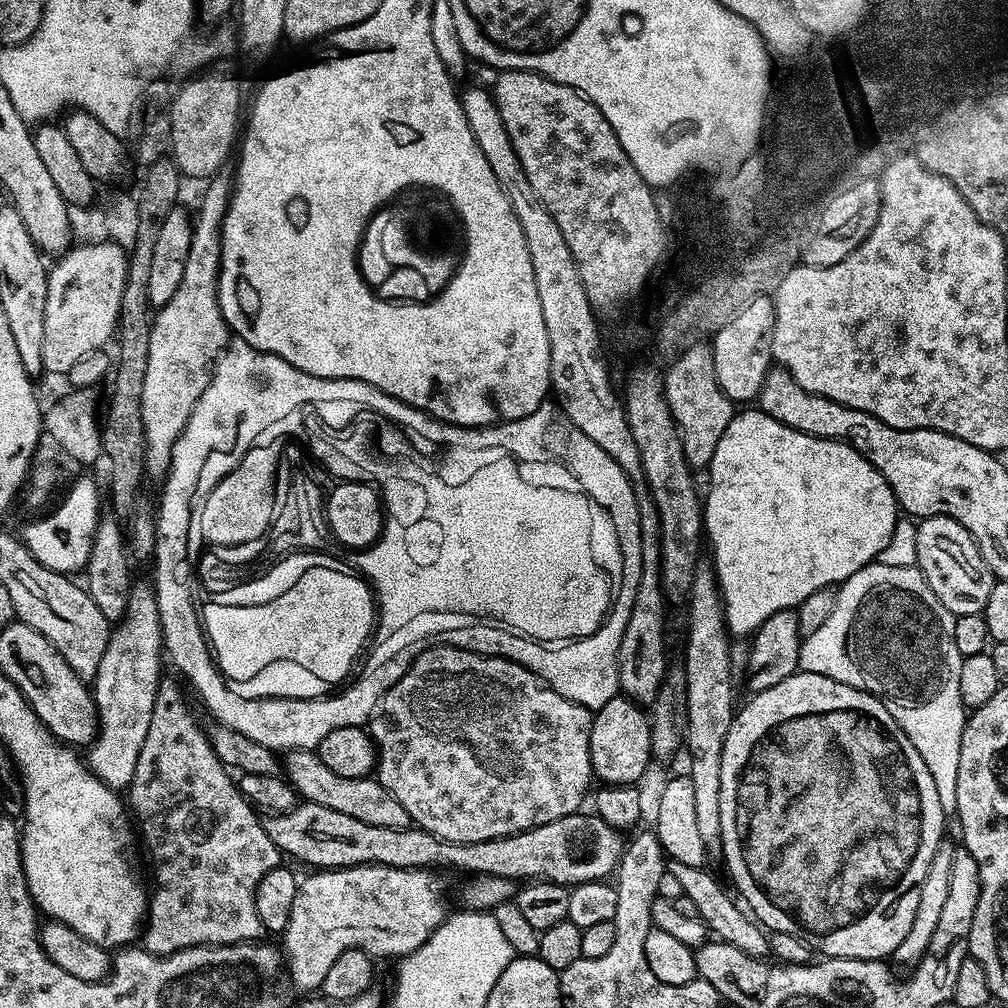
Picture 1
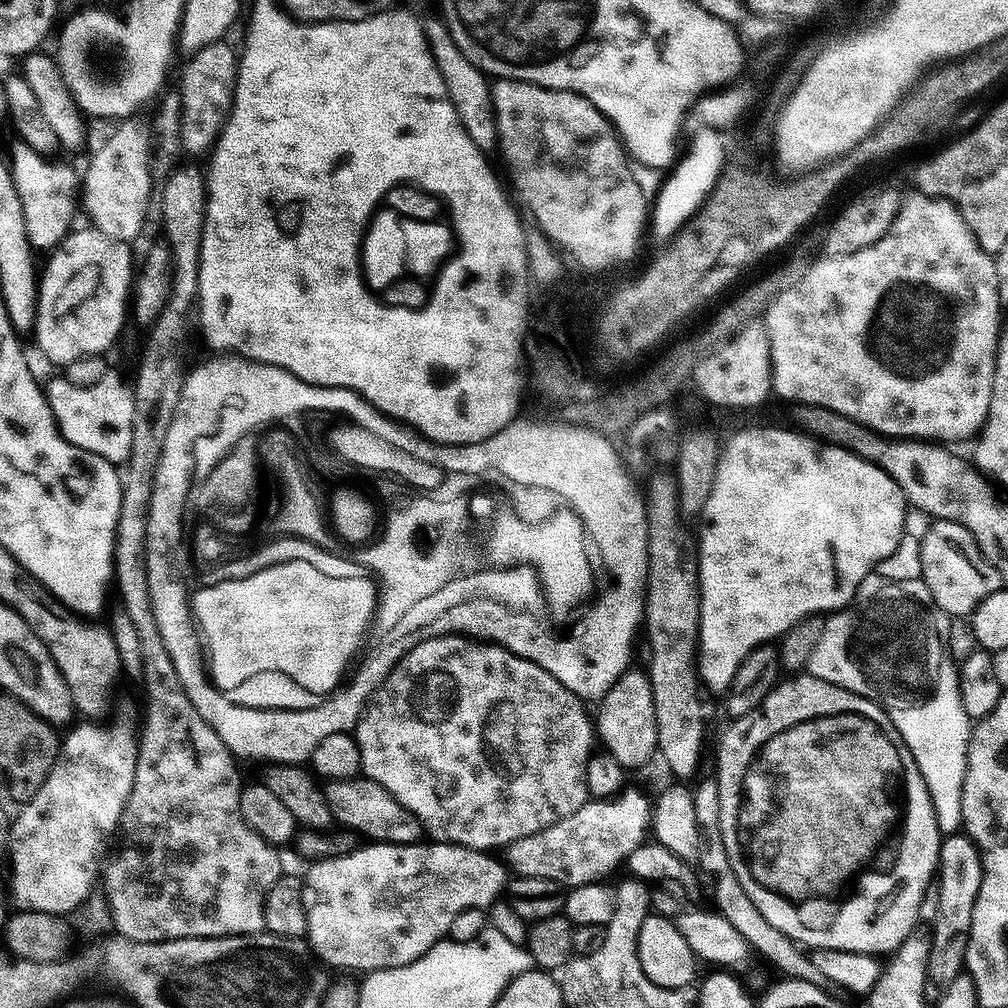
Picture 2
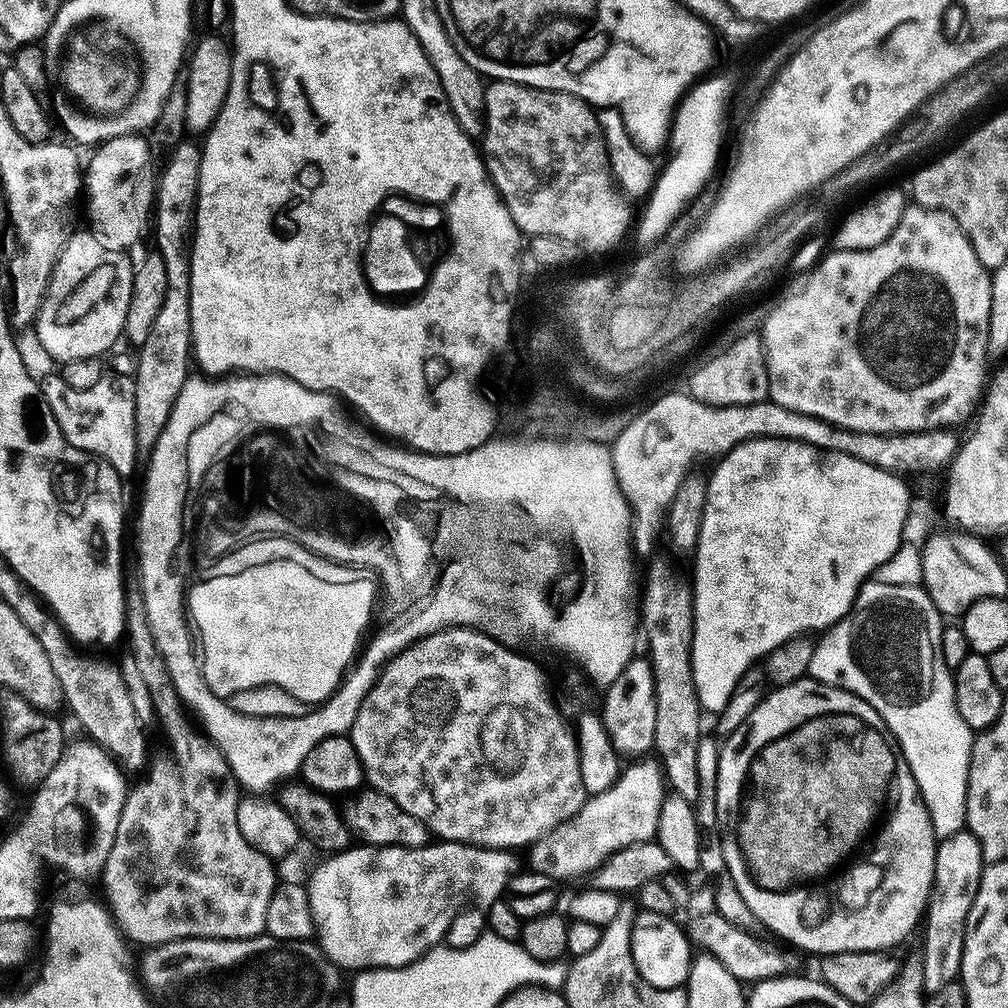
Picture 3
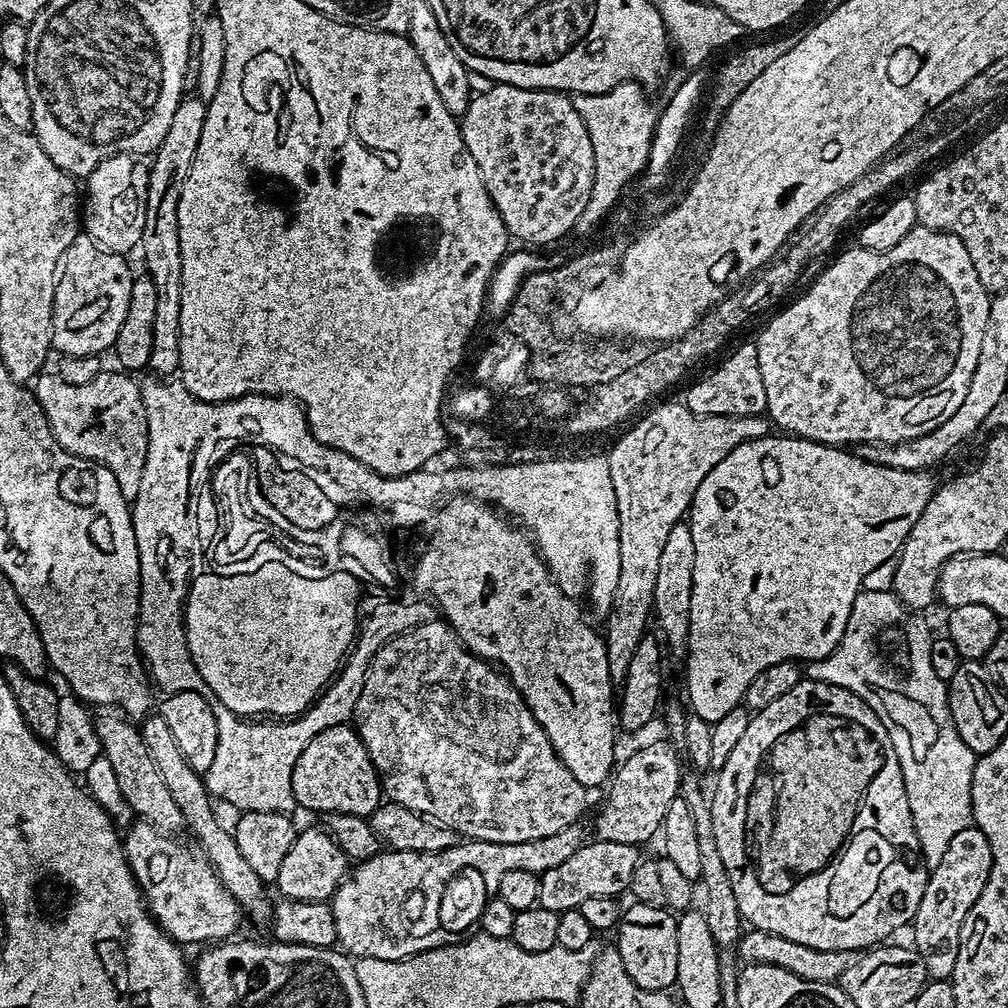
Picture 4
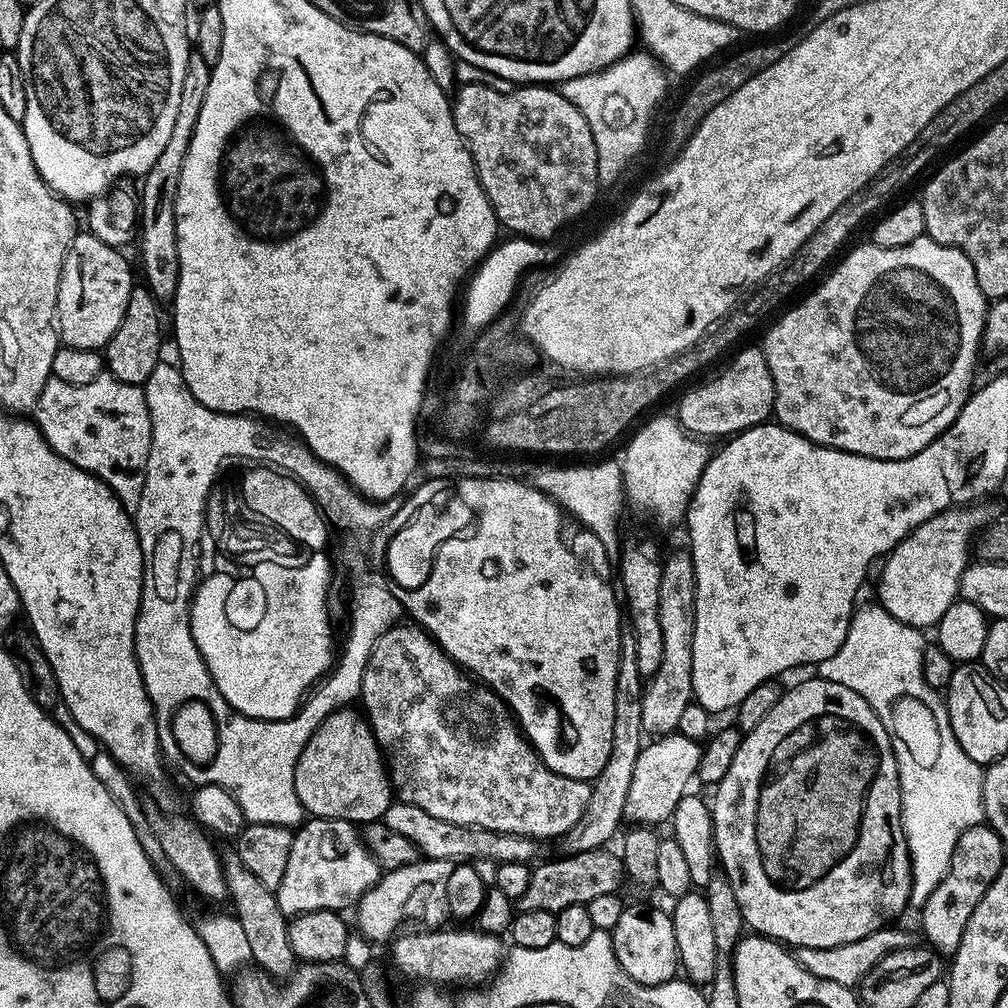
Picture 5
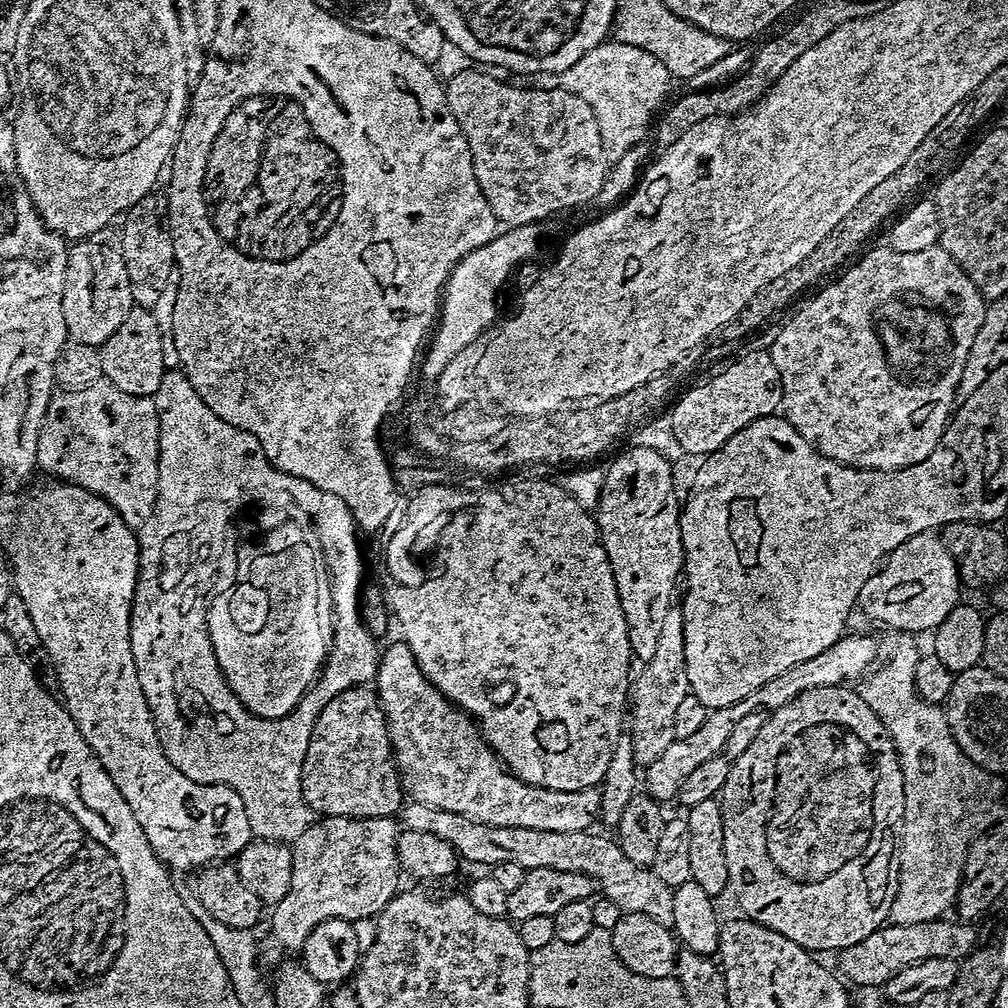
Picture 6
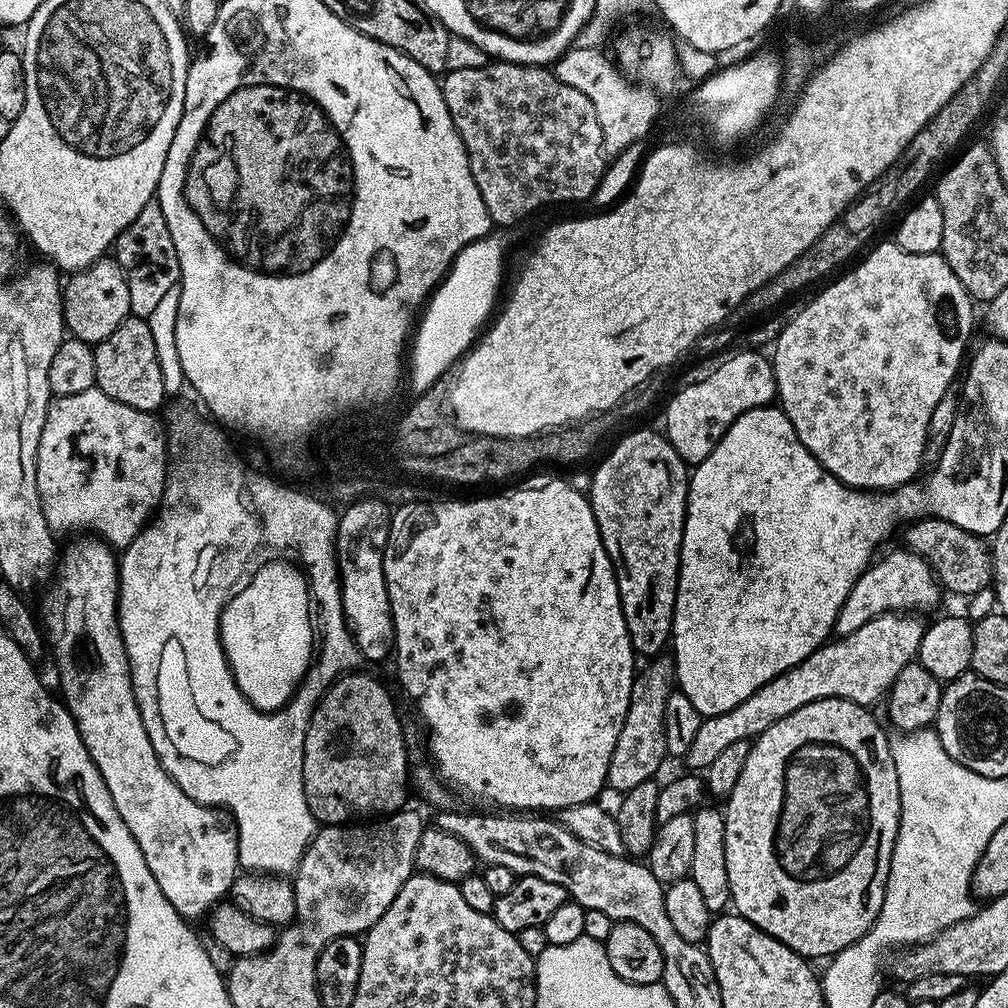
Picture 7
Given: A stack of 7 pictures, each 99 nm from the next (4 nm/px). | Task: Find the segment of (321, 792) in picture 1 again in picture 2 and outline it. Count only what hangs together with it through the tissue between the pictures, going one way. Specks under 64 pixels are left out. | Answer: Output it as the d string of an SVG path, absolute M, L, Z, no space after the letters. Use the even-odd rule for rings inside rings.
M363 774L351 780L329 780L323 785L322 791L332 811L333 821L345 829L384 844L415 844L421 839L422 829L418 818L414 818L406 806L398 803L390 790Z

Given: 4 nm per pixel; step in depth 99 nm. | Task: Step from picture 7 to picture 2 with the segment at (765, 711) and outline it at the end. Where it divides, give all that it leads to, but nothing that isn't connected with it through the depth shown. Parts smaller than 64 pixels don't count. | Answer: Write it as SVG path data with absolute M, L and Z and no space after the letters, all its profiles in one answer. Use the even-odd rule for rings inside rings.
M627 787L624 792L615 798L607 800L589 799L574 814L538 830L534 834L526 834L526 838L518 838L506 849L506 864L516 876L529 876L530 878L550 878L569 889L579 884L594 884L608 878L616 867L623 865L630 853L638 845L645 843L650 832L651 809L650 802L644 798L638 789Z

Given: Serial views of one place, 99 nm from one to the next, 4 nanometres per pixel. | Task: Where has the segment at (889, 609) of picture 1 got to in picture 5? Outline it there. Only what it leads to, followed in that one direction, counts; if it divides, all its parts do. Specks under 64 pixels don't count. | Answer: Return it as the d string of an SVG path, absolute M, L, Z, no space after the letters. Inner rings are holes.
M872 602L863 608L857 607L852 613L852 621L848 627L846 638L842 642L842 646L830 658L826 658L818 666L819 679L829 680L830 682L838 682L842 686L846 686L850 690L854 690L862 698L866 698L866 702L878 714L878 718L882 722L882 726L888 731L888 735L892 737L892 749L896 755L896 769L900 775L900 825L904 831L906 838L906 846L908 847L908 861L912 863L912 895L911 899L916 902L922 902L934 890L934 886L938 886L938 882L942 882L942 878L950 870L950 858L954 858L954 846L958 846L958 838L962 838L962 834L970 826L985 823L984 819L984 799L982 798L982 786L984 785L984 768L978 762L974 762L962 750L962 746L958 746L958 738L954 738L954 730L950 726L950 718L945 701L942 699L941 693L937 689L931 688L926 682L926 678L922 678L922 654L924 653L924 645L926 643L925 633L919 628L911 628L906 622L898 622L898 618L891 616L887 610L881 608L879 603Z

